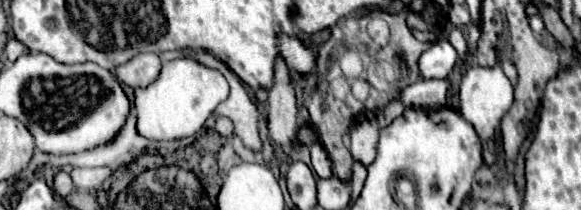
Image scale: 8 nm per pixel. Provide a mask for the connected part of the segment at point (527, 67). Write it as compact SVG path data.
M508 21L508 29L510 29L510 43L514 47L514 65L518 69L518 85L514 89L514 105L510 107L510 111L506 113L506 117L502 119L502 137L504 137L504 153L506 159L516 163L518 159L518 151L528 135L530 129L530 121L532 115L538 109L538 103L544 95L544 87L550 79L554 79L558 75L560 63L558 63L558 51L556 49L548 49L544 47L536 35L532 33L528 21Z

